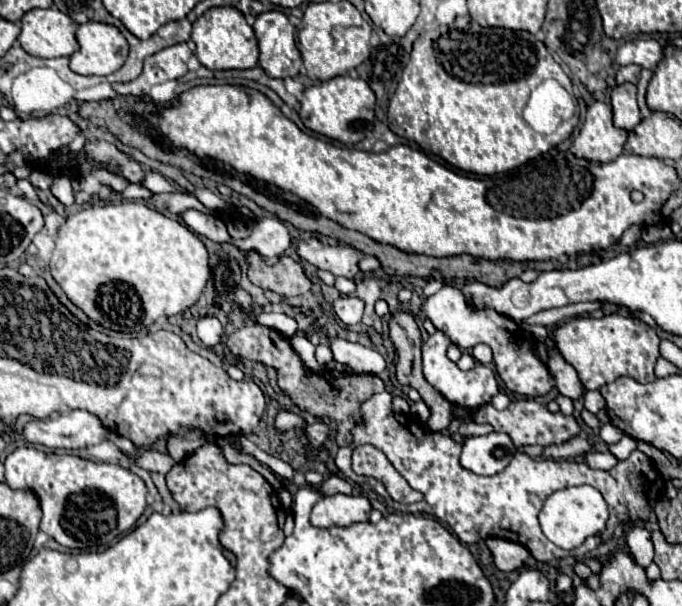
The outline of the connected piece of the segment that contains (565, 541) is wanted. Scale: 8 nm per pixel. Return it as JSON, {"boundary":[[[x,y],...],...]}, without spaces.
{"boundary":[[[580,485],[580,487],[568,487],[554,491],[546,501],[544,507],[538,515],[540,527],[544,535],[558,547],[562,549],[574,549],[584,543],[586,537],[590,535],[602,535],[606,529],[608,521],[608,505],[602,497],[602,493],[590,485]]]}

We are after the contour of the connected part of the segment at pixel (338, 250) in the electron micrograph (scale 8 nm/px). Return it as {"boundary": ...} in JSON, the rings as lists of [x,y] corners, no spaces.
{"boundary":[[[304,237],[296,245],[296,253],[300,259],[312,263],[314,267],[318,267],[322,271],[330,271],[336,277],[354,279],[360,273],[358,261],[360,261],[362,253],[354,253],[354,249],[350,249],[350,245],[340,243],[338,247],[326,247],[318,239]]]}

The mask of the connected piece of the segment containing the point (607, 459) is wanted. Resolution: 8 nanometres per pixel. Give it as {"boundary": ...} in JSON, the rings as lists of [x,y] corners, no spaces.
{"boundary":[[[600,451],[584,453],[584,461],[592,469],[602,469],[602,471],[608,471],[608,469],[612,469],[618,463],[618,459],[612,453],[600,453]]]}

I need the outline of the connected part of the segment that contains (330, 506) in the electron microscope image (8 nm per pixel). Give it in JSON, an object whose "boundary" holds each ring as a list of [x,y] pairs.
{"boundary":[[[330,495],[322,497],[310,515],[314,527],[350,527],[360,521],[368,521],[372,505],[366,497],[358,495]]]}

